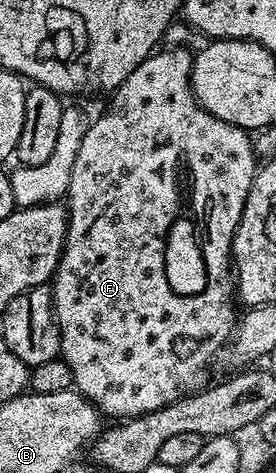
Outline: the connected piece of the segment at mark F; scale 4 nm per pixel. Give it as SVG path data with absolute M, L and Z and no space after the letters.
M172 46L156 49L141 65L133 68L131 75L110 95L111 107L99 119L96 117L89 132L85 132L85 140L81 140L81 149L77 151L77 161L73 163L73 176L69 176L65 195L67 235L63 255L50 283L51 303L59 326L59 353L73 372L74 389L84 394L104 415L112 414L115 420L138 418L140 414L160 410L170 402L204 389L208 379L203 369L223 345L224 349L232 341L237 329L236 303L233 301L237 283L233 277L231 245L255 179L257 146L248 131L225 120L217 120L217 116L207 112L195 99L191 90L192 61L190 50Z

